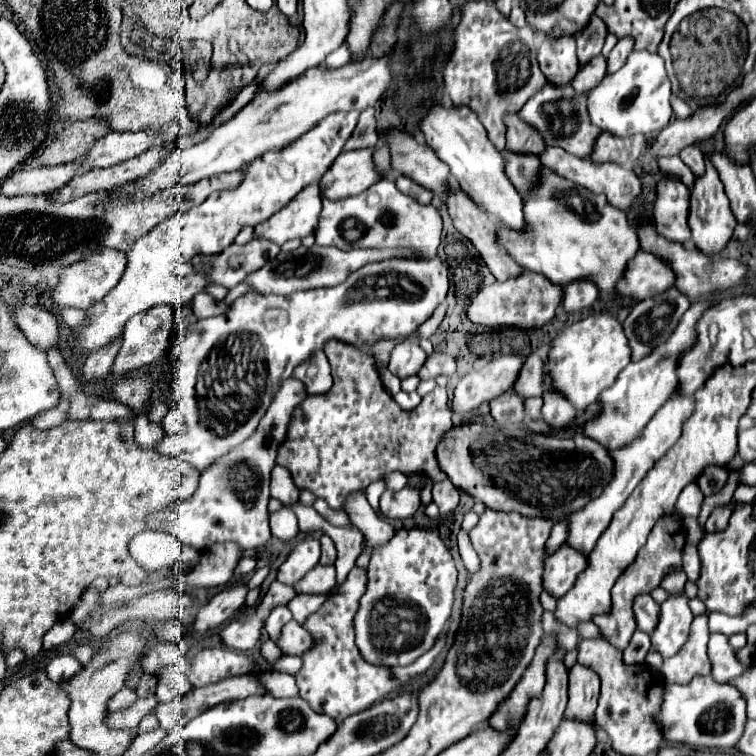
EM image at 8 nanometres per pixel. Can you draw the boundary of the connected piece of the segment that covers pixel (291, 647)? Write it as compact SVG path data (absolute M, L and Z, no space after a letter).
M292 619L290 623L286 623L282 627L282 633L280 633L276 645L286 655L302 655L304 651L308 651L314 645L314 641L312 641L310 633L298 621Z

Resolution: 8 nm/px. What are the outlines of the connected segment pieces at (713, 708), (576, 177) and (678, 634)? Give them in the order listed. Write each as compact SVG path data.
M698 675L688 685L666 683L656 721L662 725L662 737L666 743L706 749L732 749L744 733L746 703L736 687L728 683L716 683L710 675Z
M548 147L542 155L540 155L540 161L544 167L548 169L554 169L560 177L566 177L568 181L574 181L576 185L596 193L596 195L606 195L610 205L614 205L616 209L622 209L622 211L628 211L632 209L640 195L642 195L642 181L640 177L628 169L628 167L620 167L620 165L614 165L614 163L592 163L590 159L580 159L580 157L570 157L570 153L566 153L564 149L554 149L554 147Z
M686 595L668 597L660 605L658 627L650 635L652 649L658 651L664 659L674 657L688 639L690 623L692 623L692 611L688 607L688 597Z

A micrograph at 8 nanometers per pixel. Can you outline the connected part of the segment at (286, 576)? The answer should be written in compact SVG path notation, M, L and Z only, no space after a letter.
M306 539L298 543L288 559L278 569L278 581L284 585L294 585L298 579L302 579L320 559L320 541L318 539Z

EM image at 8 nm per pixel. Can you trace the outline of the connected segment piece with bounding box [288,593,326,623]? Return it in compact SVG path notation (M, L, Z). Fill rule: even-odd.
M298 593L294 597L294 601L288 605L292 609L294 619L298 619L300 623L314 611L320 609L320 605L326 601L326 593L322 595L308 595L308 593Z

